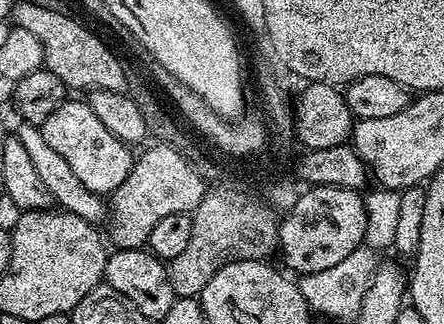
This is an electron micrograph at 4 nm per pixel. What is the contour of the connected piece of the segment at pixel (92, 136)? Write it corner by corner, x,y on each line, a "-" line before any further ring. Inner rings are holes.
65,99
39,127
47,145
65,158
67,165
74,170
75,177
86,186
86,190
104,198
115,188
122,186
122,182
126,182
126,174
130,174
132,169
133,149
114,138
114,134
110,134
110,130
106,130
106,126
98,122
94,110
90,110
83,99

